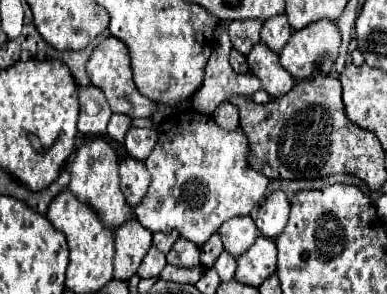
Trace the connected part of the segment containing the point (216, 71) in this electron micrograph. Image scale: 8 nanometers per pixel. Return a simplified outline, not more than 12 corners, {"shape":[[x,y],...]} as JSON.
{"shape":[[217,28],[215,50],[191,102],[212,114],[231,96],[253,96],[261,84],[235,74],[227,30]]}

